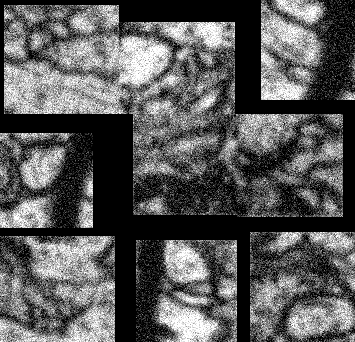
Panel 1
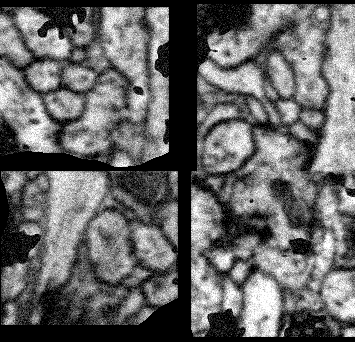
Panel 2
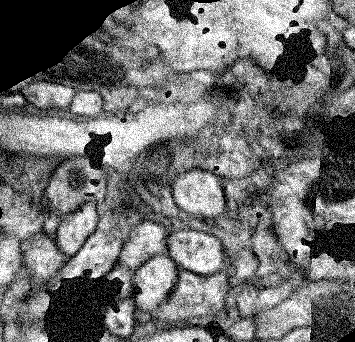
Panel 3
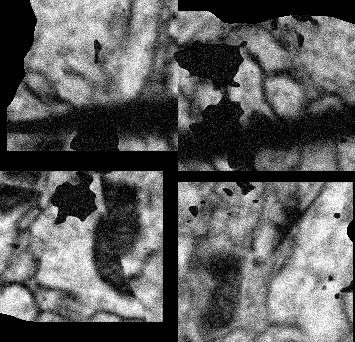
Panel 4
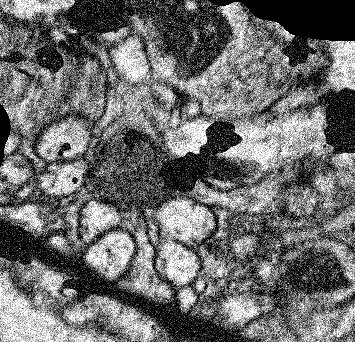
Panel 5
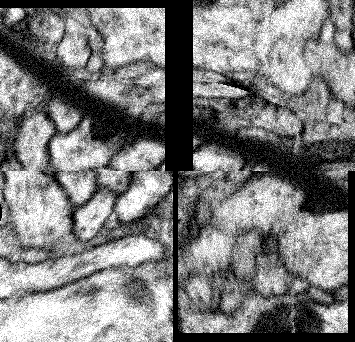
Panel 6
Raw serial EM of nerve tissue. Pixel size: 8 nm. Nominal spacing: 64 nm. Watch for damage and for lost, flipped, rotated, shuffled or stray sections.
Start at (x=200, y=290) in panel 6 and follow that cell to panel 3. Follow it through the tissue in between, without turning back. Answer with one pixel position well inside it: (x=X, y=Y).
(x=244, y=331)

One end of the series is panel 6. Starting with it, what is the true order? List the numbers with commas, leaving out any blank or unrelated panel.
6, 4, 3, 2, 1, 5

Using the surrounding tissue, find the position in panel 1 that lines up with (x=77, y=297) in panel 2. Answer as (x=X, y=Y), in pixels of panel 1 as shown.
(x=273, y=287)

